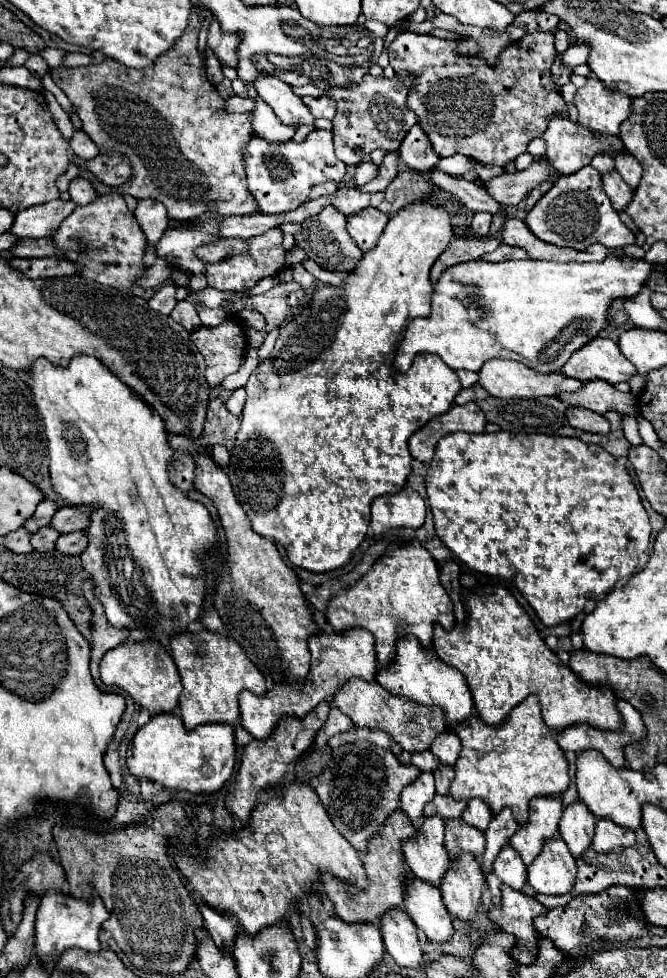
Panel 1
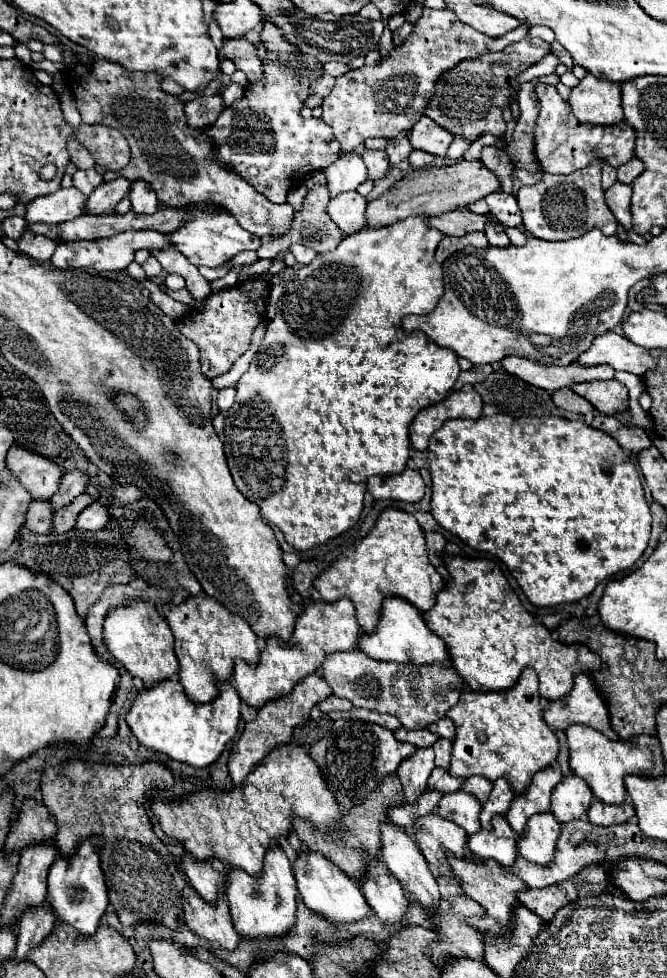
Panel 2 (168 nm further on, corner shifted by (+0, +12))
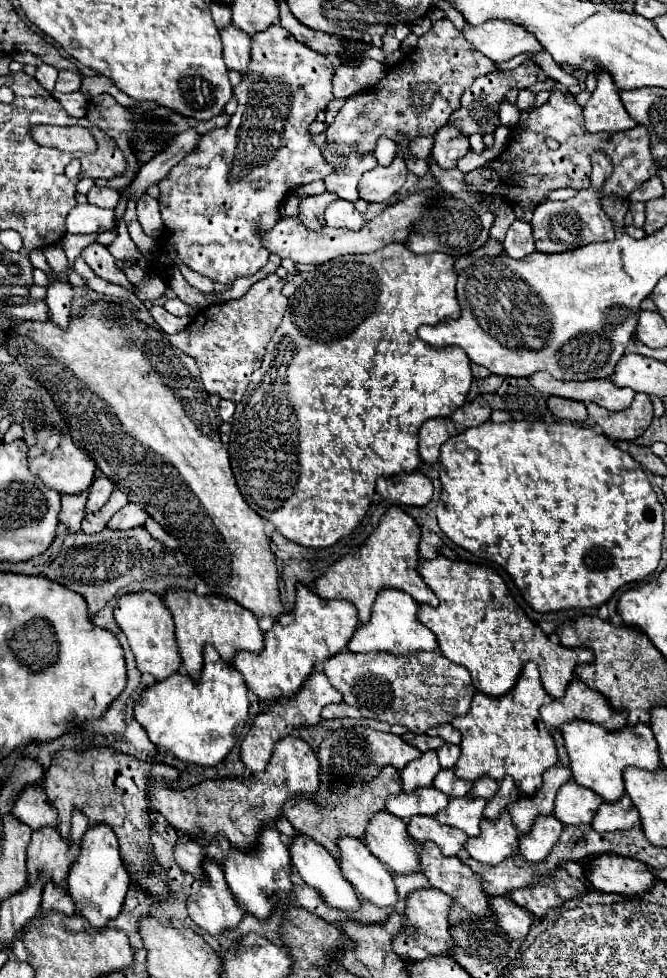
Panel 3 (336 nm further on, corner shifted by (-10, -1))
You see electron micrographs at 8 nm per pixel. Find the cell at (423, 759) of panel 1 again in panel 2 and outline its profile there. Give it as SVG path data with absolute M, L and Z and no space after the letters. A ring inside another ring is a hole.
M397 729L395 731L395 737L397 737L397 741L401 741L401 743L411 743L411 745L415 745L417 749L419 747L431 747L435 741L437 741L437 737L429 731L429 729L421 729L421 731L407 731L407 729Z

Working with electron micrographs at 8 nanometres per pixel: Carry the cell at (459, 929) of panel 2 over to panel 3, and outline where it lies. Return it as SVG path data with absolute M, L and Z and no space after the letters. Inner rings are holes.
M427 888L427 890L415 890L407 896L407 908L405 908L405 930L401 930L393 938L393 952L397 956L407 958L407 960L425 960L431 956L447 954L451 948L451 936L449 936L449 914L451 898L445 896L441 890Z

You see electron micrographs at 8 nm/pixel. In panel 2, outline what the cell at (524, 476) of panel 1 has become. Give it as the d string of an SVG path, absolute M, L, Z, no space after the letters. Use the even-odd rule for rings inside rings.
M493 415L493 417L479 417L477 421L469 419L451 419L443 423L441 429L437 429L431 435L429 441L429 473L433 481L433 497L431 497L431 515L435 521L447 529L449 533L457 535L463 543L467 543L471 549L491 553L499 557L509 571L515 575L519 581L523 593L535 607L555 607L561 603L575 603L587 595L607 577L625 571L635 565L635 561L643 555L647 543L649 543L649 533L651 533L651 511L645 501L645 493L641 487L639 471L637 467L629 461L629 457L621 451L619 443L609 437L607 433L593 429L585 421L569 421L561 417L513 417L513 415Z

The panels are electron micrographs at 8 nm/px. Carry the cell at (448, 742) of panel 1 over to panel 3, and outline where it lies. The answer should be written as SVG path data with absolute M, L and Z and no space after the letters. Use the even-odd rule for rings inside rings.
M441 724L441 726L437 728L437 736L441 736L441 738L443 738L445 742L449 742L449 744L459 744L459 742L461 742L459 730L453 728L451 724Z

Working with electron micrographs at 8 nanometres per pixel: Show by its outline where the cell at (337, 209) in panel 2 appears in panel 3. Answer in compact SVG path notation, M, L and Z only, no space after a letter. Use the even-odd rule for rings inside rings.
M335 200L325 208L323 214L323 224L329 228L349 228L349 230L359 230L365 220L363 216L355 210L351 202L345 200Z

